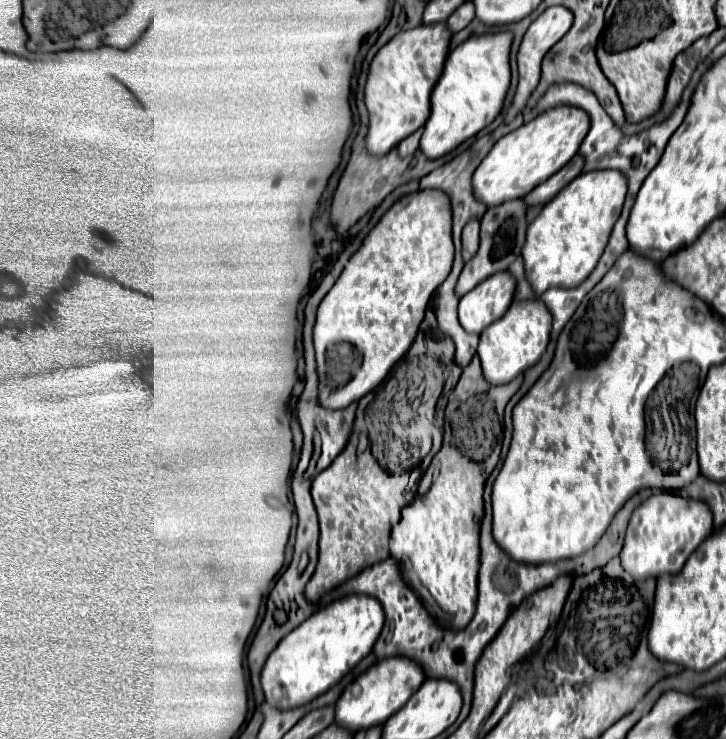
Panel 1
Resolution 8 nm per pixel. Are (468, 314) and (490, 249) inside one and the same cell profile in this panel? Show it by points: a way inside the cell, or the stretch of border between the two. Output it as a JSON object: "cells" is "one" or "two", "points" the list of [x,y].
{"cells":"two","points":[[460,297],[473,290],[475,286],[478,286],[489,276],[494,276],[502,271],[508,271]]}

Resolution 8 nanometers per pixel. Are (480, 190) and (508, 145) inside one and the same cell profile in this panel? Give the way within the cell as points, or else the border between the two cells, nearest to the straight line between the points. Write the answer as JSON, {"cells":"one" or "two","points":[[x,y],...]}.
{"cells":"one","points":[[490,192]]}

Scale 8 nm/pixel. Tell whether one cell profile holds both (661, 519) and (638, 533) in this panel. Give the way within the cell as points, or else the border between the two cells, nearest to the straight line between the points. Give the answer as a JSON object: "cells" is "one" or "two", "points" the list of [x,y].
{"cells":"one","points":[[658,539],[641,535]]}

